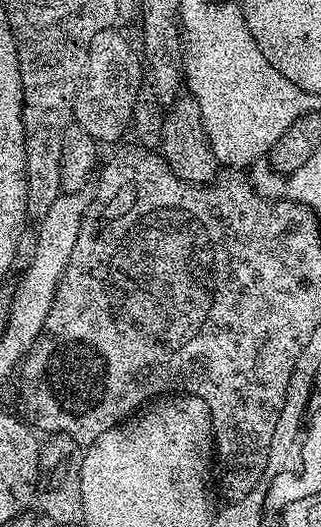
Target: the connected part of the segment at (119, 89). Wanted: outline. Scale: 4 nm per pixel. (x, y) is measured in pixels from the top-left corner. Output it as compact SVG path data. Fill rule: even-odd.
M119 28L102 30L93 36L87 53L87 67L77 88L74 121L85 128L85 132L89 132L96 143L117 141L131 122L135 97L139 94L139 78L141 82L141 66L136 62L131 59L127 38Z

